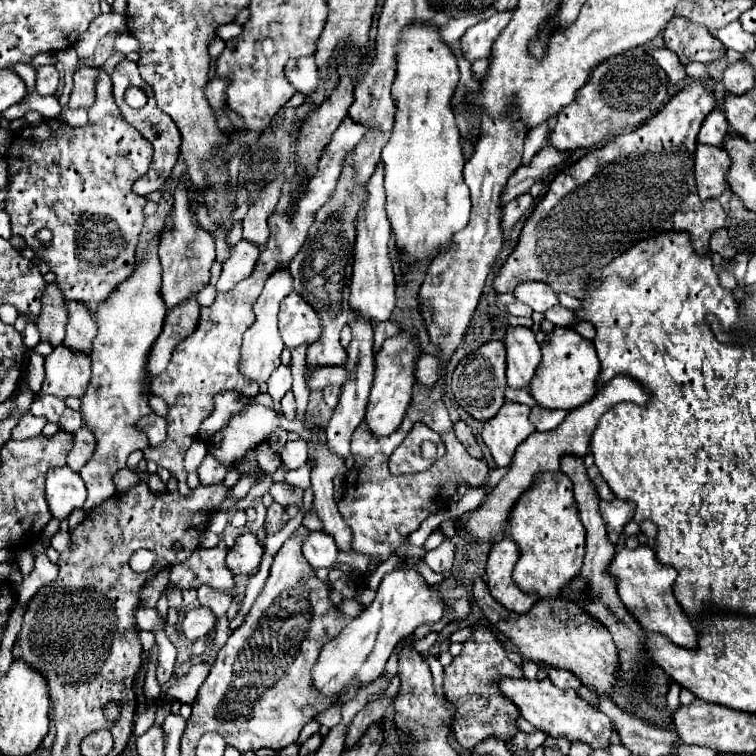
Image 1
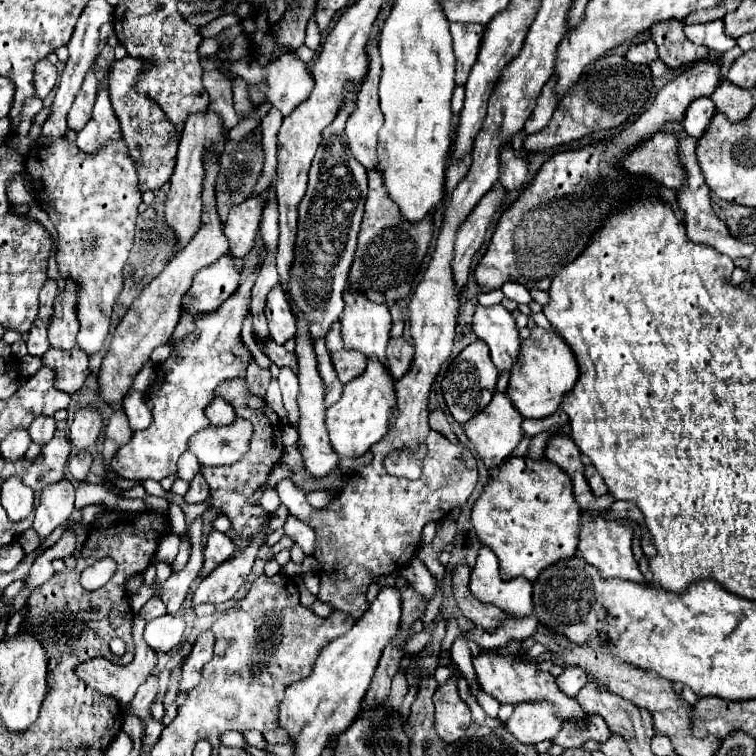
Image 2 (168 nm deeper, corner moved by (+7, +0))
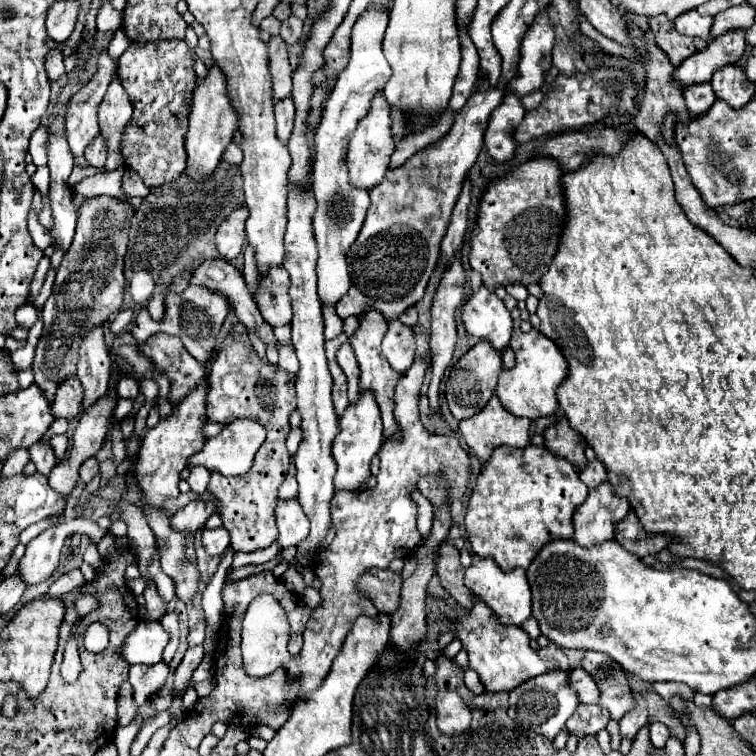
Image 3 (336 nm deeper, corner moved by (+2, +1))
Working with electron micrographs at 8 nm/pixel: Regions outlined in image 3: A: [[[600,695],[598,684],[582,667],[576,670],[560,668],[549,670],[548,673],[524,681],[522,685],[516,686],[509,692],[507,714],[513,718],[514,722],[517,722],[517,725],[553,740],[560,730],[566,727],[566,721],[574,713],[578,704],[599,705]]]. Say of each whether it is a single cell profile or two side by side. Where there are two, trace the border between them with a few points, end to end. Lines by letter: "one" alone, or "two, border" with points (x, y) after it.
A: two, border (571, 670), (569, 676), (570, 685), (580, 702)

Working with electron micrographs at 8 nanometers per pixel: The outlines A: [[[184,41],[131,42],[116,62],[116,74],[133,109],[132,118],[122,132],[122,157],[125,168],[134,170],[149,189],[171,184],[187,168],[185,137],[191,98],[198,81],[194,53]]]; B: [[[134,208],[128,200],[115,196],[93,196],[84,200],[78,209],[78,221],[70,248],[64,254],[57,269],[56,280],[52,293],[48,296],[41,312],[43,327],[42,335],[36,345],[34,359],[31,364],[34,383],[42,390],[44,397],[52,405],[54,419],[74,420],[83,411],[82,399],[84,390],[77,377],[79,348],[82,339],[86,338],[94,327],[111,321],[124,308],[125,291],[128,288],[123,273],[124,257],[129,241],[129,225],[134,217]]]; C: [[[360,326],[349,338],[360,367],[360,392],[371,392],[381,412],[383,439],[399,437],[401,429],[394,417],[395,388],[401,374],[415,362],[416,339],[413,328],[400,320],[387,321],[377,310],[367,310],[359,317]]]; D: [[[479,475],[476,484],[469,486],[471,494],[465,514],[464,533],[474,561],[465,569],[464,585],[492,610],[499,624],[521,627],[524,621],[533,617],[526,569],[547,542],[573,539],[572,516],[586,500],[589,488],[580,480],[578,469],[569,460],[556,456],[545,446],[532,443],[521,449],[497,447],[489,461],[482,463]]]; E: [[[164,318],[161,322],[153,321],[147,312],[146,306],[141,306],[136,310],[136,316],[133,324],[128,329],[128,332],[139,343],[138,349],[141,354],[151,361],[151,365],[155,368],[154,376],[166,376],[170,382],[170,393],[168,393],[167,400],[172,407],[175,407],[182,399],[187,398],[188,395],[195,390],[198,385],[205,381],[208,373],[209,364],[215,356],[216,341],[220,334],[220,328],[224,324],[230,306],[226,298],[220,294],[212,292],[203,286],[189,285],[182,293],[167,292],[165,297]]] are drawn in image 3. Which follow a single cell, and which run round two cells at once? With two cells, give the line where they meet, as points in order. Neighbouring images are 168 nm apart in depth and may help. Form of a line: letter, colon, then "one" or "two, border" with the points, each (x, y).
A: one
B: two, border (76, 377), (68, 377), (57, 388), (52, 405)
C: two, border (388, 321), (380, 347), (386, 360), (400, 375)
D: two, border (474, 557), (490, 557), (503, 570), (525, 569)
E: two, border (139, 343), (156, 332), (172, 334), (179, 337), (182, 344), (207, 368)

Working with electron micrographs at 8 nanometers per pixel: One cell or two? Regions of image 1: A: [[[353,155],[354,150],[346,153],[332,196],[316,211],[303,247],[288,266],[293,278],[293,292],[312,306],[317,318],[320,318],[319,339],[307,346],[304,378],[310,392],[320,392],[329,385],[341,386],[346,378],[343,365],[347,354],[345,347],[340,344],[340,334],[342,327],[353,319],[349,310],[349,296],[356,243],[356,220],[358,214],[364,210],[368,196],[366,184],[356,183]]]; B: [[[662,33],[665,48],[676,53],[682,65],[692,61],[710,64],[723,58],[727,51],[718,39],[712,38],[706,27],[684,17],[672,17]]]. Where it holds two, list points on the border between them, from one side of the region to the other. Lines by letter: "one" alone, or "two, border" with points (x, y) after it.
A: two, border (342, 366), (318, 365), (306, 369)
B: one

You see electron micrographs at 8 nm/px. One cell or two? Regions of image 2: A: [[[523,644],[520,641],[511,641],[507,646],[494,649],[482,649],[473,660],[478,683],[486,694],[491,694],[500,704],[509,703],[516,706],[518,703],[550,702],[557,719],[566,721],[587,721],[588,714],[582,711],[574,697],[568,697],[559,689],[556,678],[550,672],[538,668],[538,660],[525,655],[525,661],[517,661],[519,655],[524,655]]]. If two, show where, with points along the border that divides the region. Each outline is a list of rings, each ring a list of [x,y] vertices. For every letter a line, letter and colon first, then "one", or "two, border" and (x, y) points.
A: one

